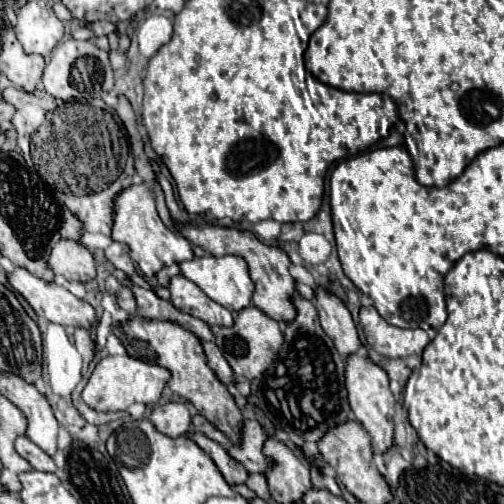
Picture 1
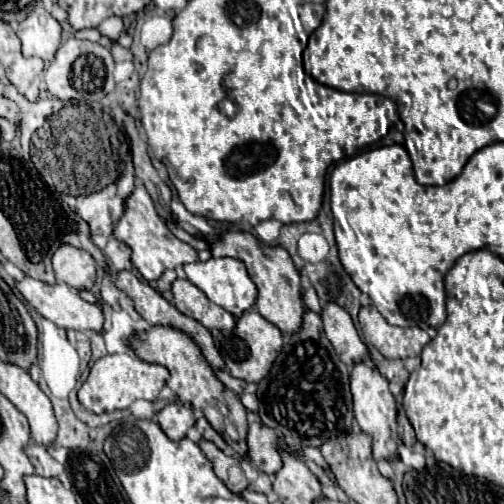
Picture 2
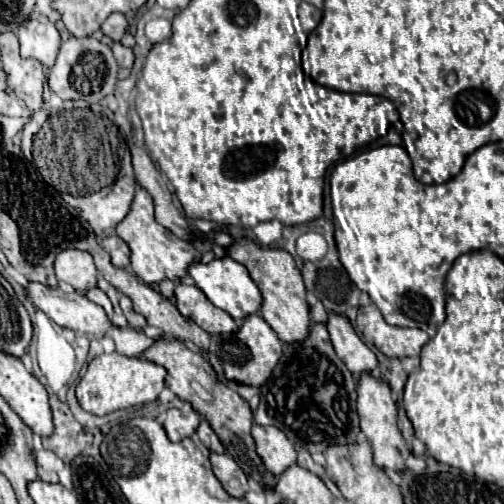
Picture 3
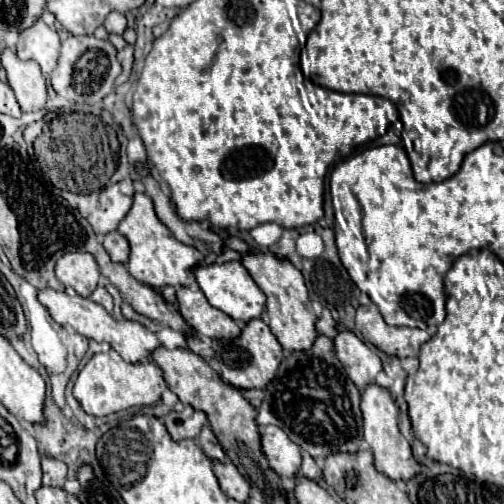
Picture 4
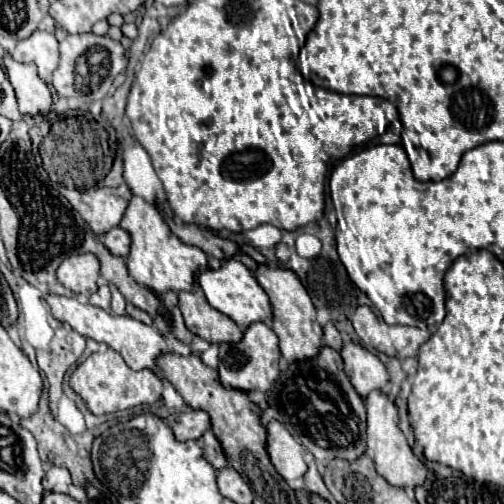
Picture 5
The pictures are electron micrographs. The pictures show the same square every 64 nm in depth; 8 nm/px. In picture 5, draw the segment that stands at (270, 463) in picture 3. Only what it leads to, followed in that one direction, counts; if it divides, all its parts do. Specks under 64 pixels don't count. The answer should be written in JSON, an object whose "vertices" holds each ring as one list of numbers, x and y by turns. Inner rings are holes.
{"vertices":[[276,420,268,424,268,454,284,480,304,478,308,470,304,460,304,446,296,442,282,424,276,424]]}

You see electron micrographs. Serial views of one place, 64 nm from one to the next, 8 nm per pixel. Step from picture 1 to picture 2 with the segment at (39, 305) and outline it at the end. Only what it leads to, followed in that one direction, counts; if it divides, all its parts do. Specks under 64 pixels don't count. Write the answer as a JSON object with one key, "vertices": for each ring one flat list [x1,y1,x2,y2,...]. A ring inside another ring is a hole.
{"vertices":[[26,276,22,282,18,282,18,290,38,310,38,314,52,320,56,326,72,328,72,330,80,330,80,332,86,332,86,330,92,330,92,332,98,332,98,334,102,332,102,324,104,324,102,310,96,304,90,304,90,302,82,300,76,290,72,292,70,286,66,286,66,284,50,286,46,282,40,282,40,280,34,280,34,278]]}

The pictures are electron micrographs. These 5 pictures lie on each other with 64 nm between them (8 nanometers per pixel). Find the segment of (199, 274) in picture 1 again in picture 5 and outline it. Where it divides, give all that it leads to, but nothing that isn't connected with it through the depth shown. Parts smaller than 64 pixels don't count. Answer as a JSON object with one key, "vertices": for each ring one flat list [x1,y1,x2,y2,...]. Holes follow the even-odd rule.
{"vertices":[[228,260,224,262,224,266,220,270,206,270,200,278,198,278,206,300,212,308,216,308,218,312,226,314,228,318,232,318,242,330,248,328,254,322,272,322,274,314,272,314,272,306,270,306,270,298,264,292,264,288,258,284,258,280,254,278,254,274,238,260]]}

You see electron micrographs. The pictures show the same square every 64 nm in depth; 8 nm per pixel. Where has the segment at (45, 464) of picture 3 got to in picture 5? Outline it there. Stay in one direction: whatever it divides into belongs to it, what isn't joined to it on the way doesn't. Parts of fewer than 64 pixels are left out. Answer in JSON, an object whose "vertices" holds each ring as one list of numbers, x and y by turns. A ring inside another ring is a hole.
{"vertices":[[52,466,46,476,44,476,44,490,46,492,62,492,66,494,68,492,68,486,72,484,70,480,70,474,66,468,58,468,58,466]]}

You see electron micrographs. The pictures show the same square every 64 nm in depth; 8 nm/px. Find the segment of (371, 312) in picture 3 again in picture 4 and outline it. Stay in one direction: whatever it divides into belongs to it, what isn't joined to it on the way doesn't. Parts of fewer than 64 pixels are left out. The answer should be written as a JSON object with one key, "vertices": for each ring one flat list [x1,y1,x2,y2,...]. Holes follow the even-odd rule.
{"vertices":[[374,304,360,306,356,310,356,330,366,342,396,358,418,356,420,346,430,338,428,332,420,328,388,326]]}

